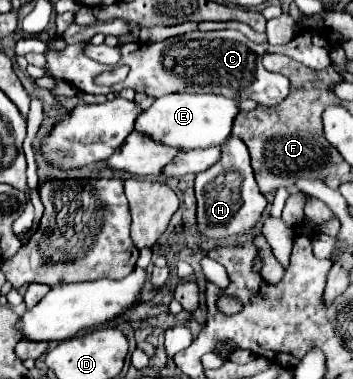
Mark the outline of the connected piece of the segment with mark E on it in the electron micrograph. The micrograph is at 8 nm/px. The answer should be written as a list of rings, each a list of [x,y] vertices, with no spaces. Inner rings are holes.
[[[167,94],[155,100],[155,104],[139,116],[135,130],[143,130],[151,134],[151,138],[159,142],[167,142],[169,146],[183,146],[183,150],[203,148],[203,146],[221,146],[227,142],[231,134],[231,124],[239,114],[239,106],[231,98],[223,98],[221,94]]]

